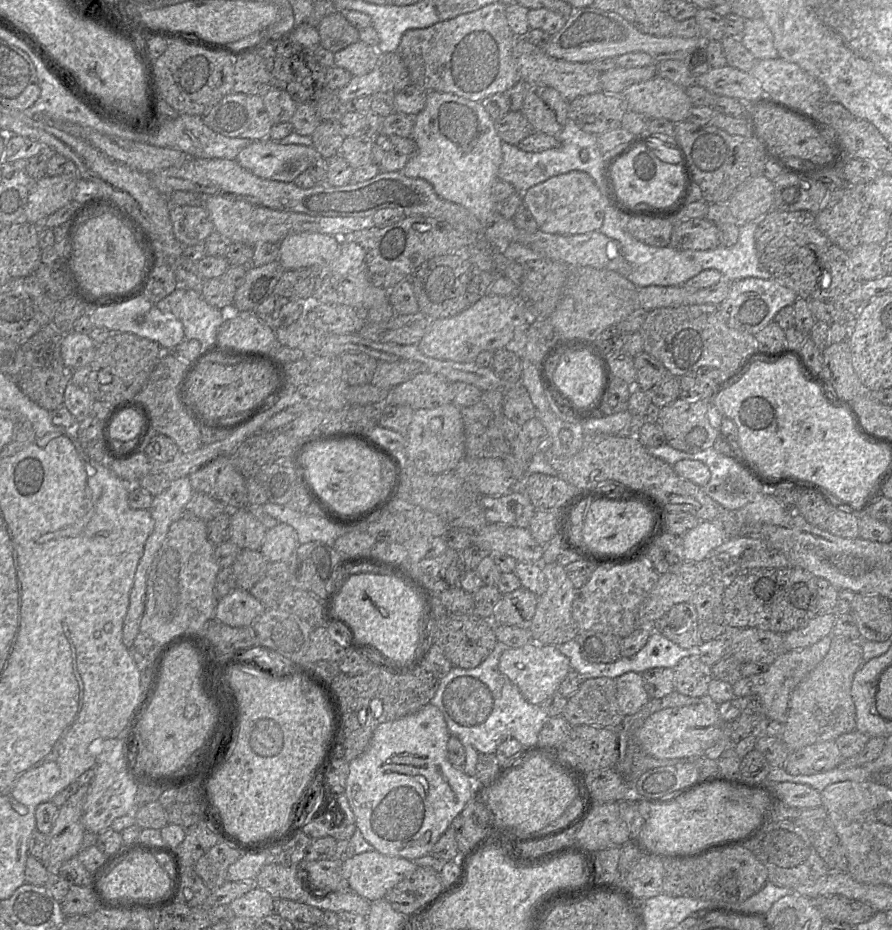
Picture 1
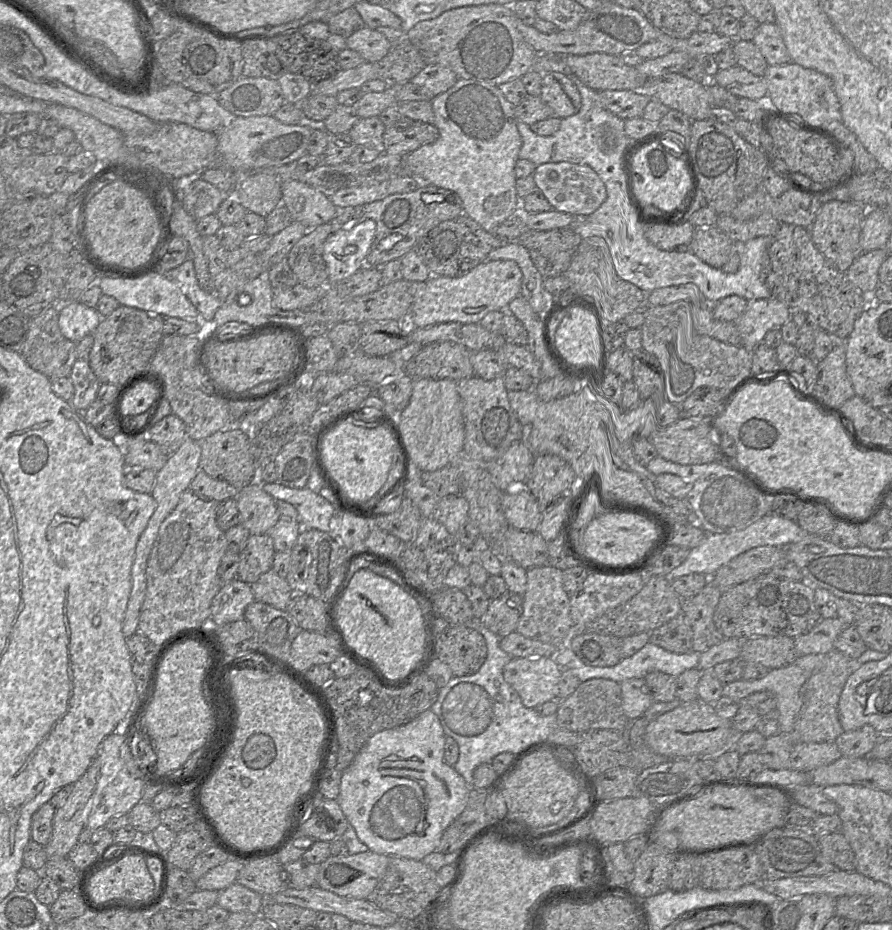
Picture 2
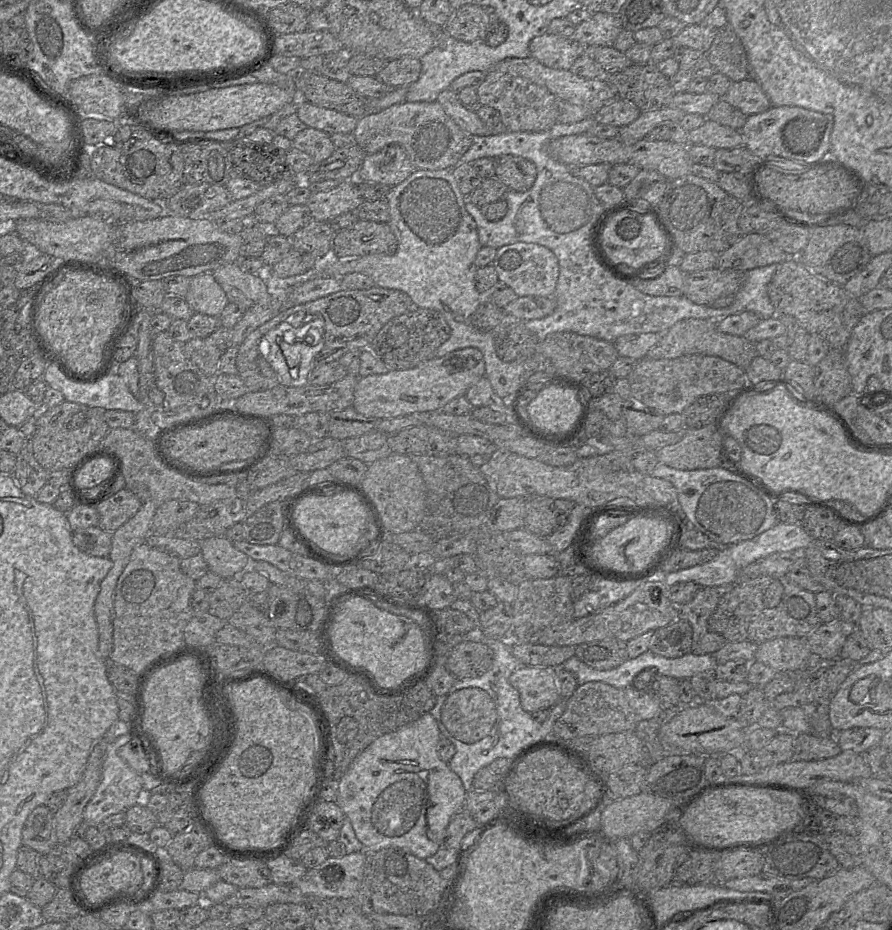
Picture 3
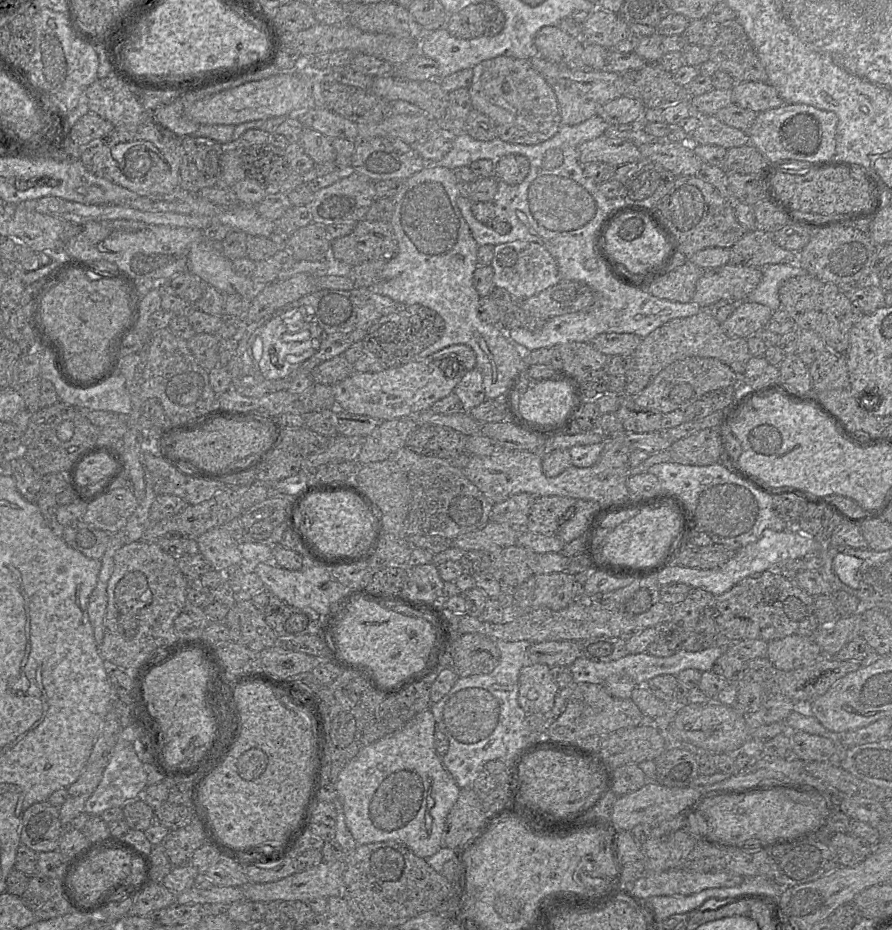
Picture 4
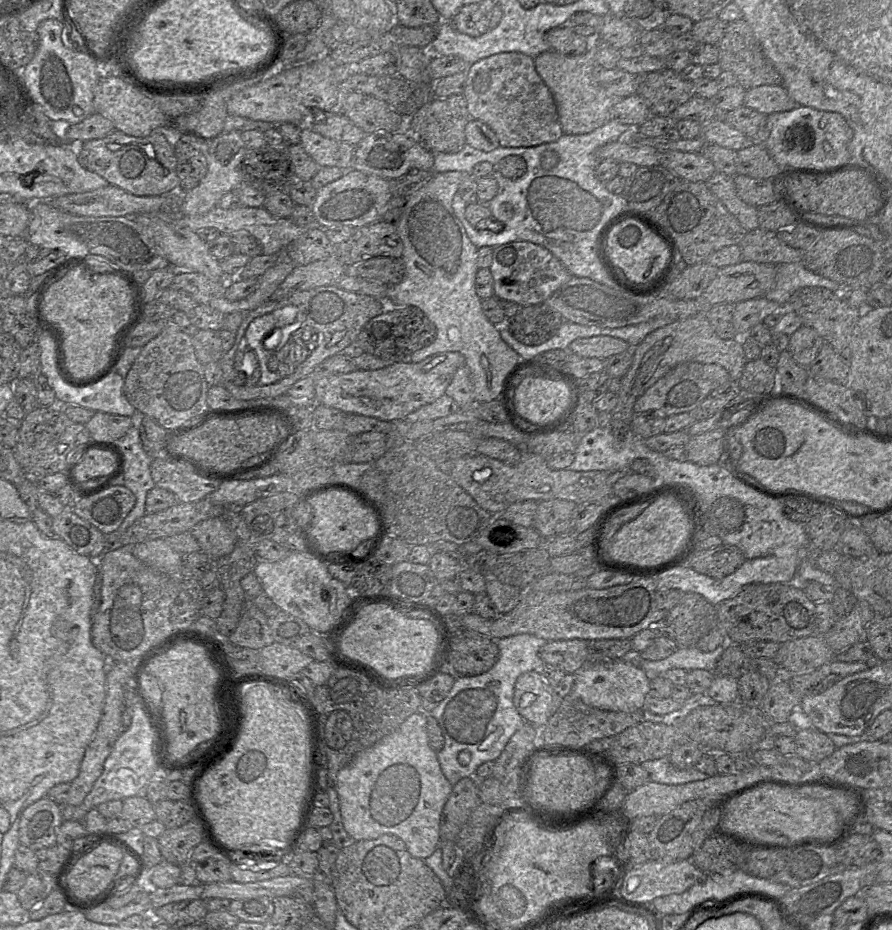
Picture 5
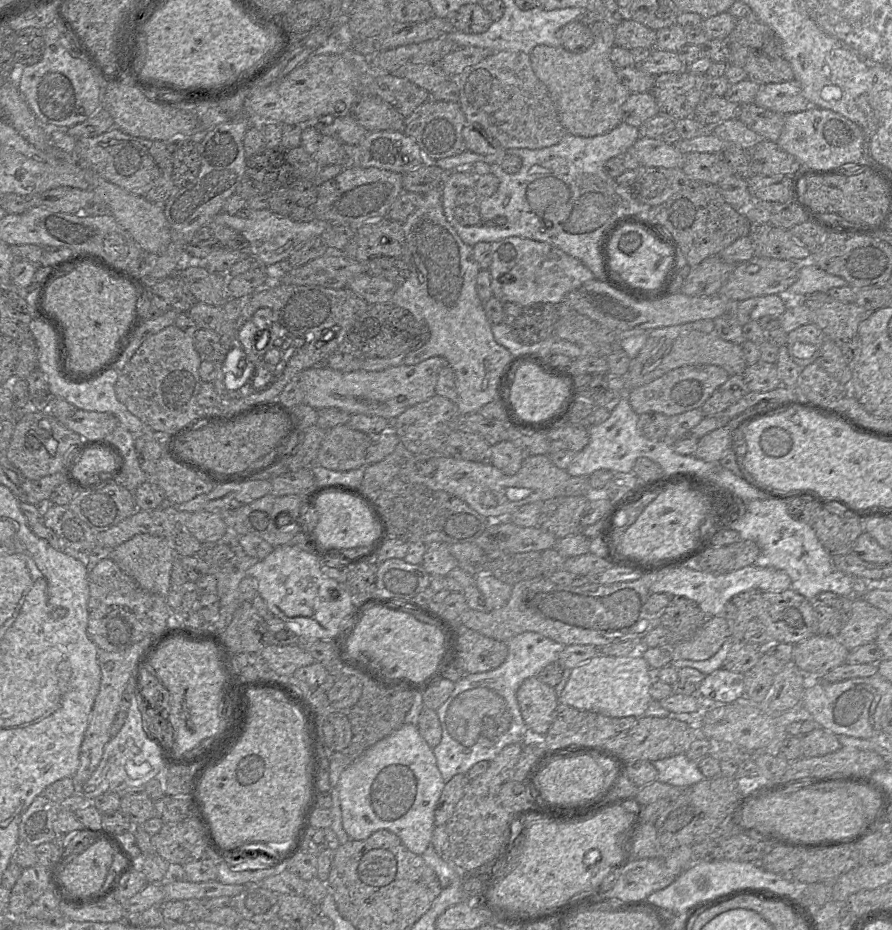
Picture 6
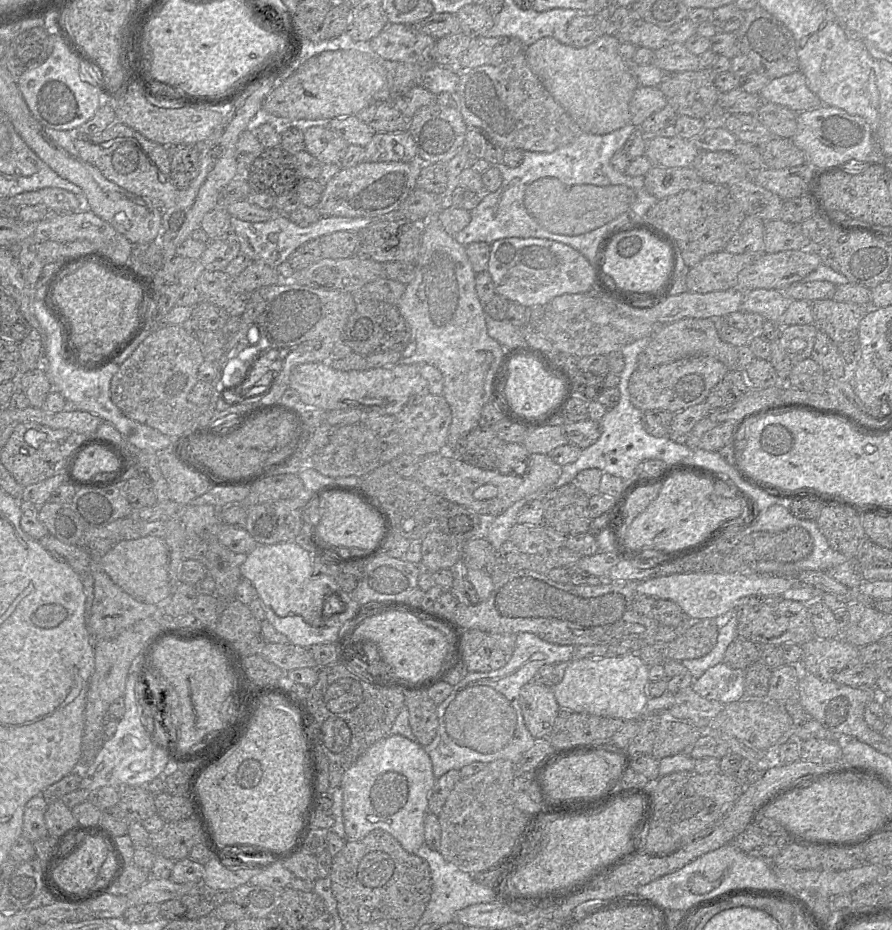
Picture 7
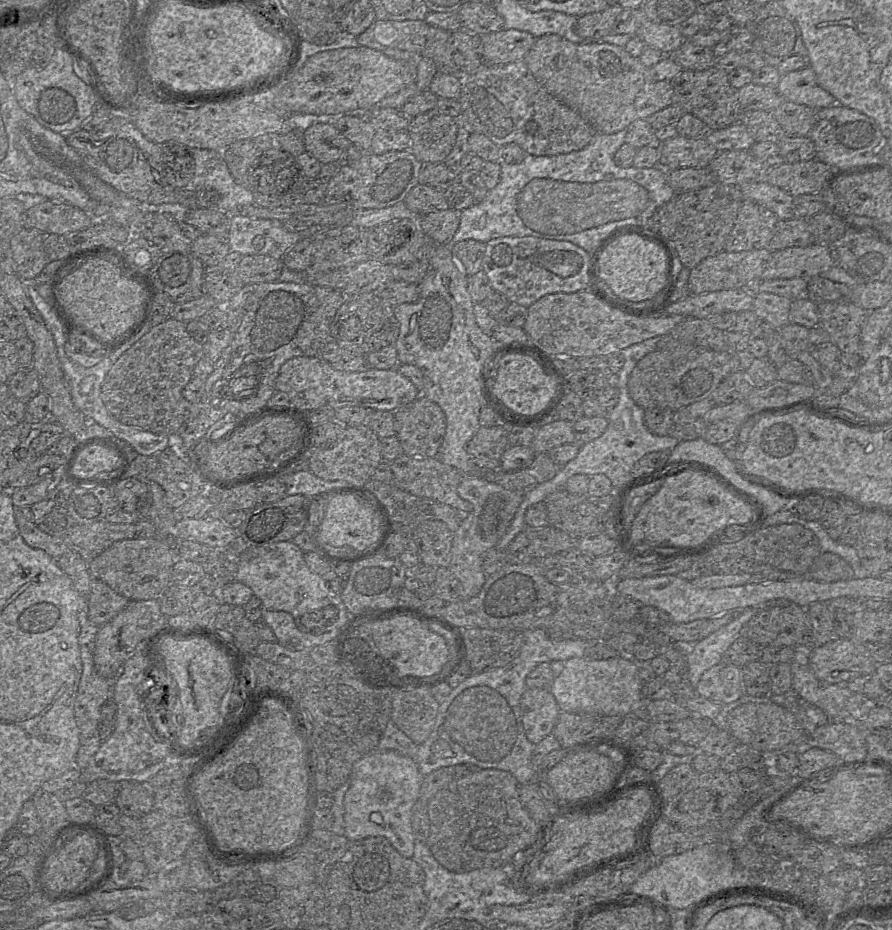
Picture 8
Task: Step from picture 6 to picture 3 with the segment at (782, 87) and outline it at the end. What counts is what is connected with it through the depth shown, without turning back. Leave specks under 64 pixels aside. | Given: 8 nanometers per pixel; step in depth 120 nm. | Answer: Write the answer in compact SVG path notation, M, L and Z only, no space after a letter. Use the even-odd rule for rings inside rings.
M753 78L732 82L724 99L747 116L762 113L772 106L760 84Z

